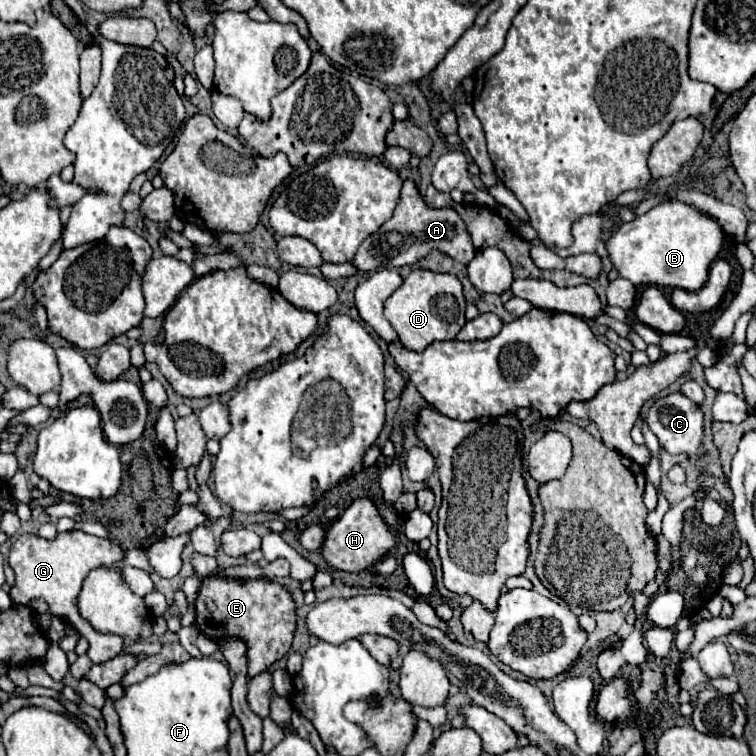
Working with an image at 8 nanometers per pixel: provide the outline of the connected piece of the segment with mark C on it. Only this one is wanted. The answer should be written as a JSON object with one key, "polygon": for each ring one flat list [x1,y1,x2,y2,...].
{"polygon":[[671,393,659,401,655,401,647,413,647,425,659,439,661,447,671,453,695,453,701,455,701,437,703,437,703,413,701,407,697,407,691,399,687,399,683,393]]}

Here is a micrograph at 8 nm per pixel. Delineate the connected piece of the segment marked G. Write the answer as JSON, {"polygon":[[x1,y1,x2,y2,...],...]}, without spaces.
{"polygon":[[67,531,59,533,55,539,47,541,37,535,21,535,9,553,9,565,15,571,17,583,11,589,11,599,21,605,29,605,33,597,39,597,49,603,51,613,67,621,69,625,75,627,87,641,89,641,89,659,93,663,105,663,113,657,117,657,123,651,123,637,111,635,111,633,99,633,95,631,81,615,77,609,77,597,81,593,81,585,89,571,105,565,113,565,123,561,125,553,119,545,111,543,109,539,101,539,95,535,87,535,83,531]]}

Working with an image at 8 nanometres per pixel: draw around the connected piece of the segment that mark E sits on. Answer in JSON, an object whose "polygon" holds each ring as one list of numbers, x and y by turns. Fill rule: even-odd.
{"polygon":[[205,577,201,581,201,587,199,587,197,599,195,599,195,627,199,629,199,633,207,635,209,639,237,637,237,639,245,641,249,677,255,677,255,675,263,673,269,665,279,661,283,655,287,655,287,651,293,643,293,633,297,629,295,599,283,585,269,581,269,579,237,581,233,577]]}

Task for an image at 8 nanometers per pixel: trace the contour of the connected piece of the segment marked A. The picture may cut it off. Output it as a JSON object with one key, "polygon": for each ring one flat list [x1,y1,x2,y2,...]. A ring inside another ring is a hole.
{"polygon":[[407,179,401,189,401,201,397,205,395,215,377,231,379,241,363,241,353,265,359,267,359,271,371,271,379,265,413,265,419,259,423,259,431,251,441,251,443,255,469,265,469,261,475,257,475,249,469,237,469,231,465,229,465,221,459,217,455,209,433,209,425,203,421,197,417,185],[413,239,413,241,411,241]]}

